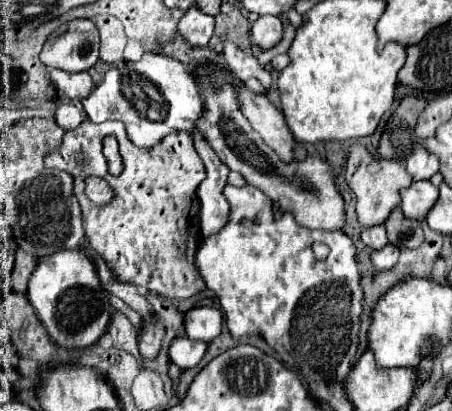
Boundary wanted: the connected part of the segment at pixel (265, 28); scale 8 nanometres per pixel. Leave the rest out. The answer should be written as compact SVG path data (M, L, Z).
M259 16L259 20L251 28L251 38L255 46L259 46L261 50L269 50L281 42L283 22L275 16Z

